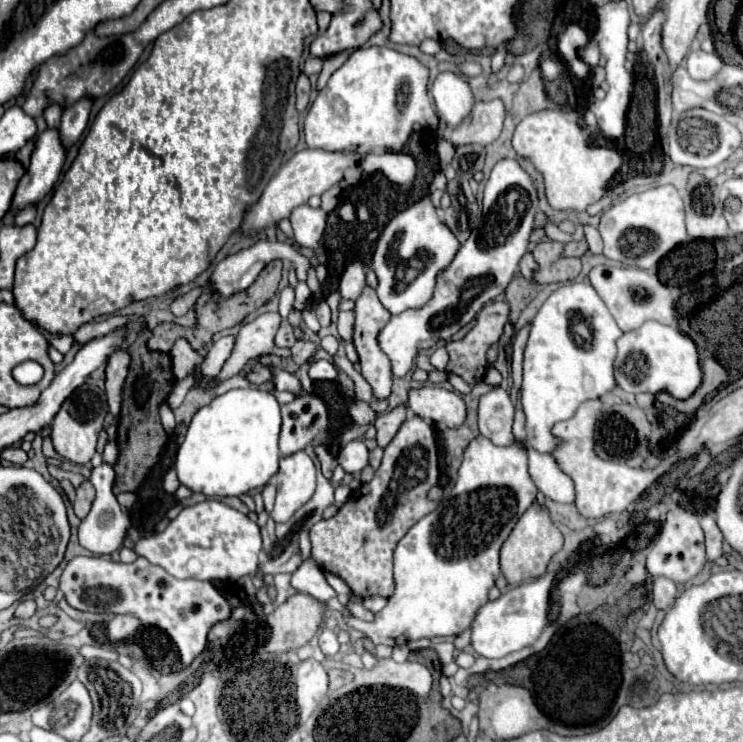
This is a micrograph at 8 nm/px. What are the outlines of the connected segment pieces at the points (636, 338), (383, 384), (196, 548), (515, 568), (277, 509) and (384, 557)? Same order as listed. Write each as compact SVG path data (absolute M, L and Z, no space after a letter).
M645 321L639 329L623 333L617 341L615 357L617 387L629 393L659 393L667 391L675 399L689 399L701 385L701 367L695 343L675 327L657 321Z
M365 287L363 293L361 293L361 297L355 303L357 303L357 307L355 307L355 333L353 333L353 343L355 343L357 353L361 355L361 375L371 385L373 397L381 401L381 399L387 399L389 393L391 393L393 375L391 375L391 361L387 359L387 355L383 355L383 351L381 351L379 343L377 343L377 337L379 337L379 331L389 323L391 313L379 303L379 299L375 295L375 289L371 289L371 287Z
M207 499L185 507L163 533L137 541L135 551L177 579L237 581L243 575L257 573L261 533L247 515L217 499Z
M533 503L523 513L523 517L519 519L519 523L515 525L515 529L511 531L511 535L507 537L507 541L501 547L501 573L505 575L509 585L519 585L523 581L537 579L545 573L549 559L557 551L561 551L561 547L563 547L561 531L553 525L549 513L541 505Z
M305 451L283 457L273 483L277 487L277 499L271 511L271 519L275 523L285 523L301 505L311 499L315 491L313 459Z
M411 415L385 447L385 455L375 477L355 489L337 515L323 519L309 529L313 545L311 559L323 571L339 575L359 597L391 597L395 591L393 551L419 519L435 511L437 503L427 501L427 491L437 485L437 479L435 431L425 419Z

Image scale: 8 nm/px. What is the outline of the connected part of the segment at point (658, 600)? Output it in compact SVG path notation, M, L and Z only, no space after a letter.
M655 579L653 581L653 603L657 609L669 609L677 597L677 585L671 579Z

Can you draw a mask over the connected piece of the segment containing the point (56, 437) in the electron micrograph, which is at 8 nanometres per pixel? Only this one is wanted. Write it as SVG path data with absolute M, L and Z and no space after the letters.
M83 383L81 387L77 387L71 397L61 405L61 411L55 415L53 419L53 433L51 433L51 441L55 451L77 463L77 465L85 465L93 459L95 455L95 445L97 445L97 437L99 431L103 429L103 419L107 415L107 397L105 397L105 389L97 383Z

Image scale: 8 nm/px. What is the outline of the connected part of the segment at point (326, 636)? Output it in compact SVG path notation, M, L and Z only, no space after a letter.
M323 629L321 635L319 635L319 647L321 647L321 651L323 651L327 657L337 655L337 653L339 653L339 641L337 641L335 631Z

